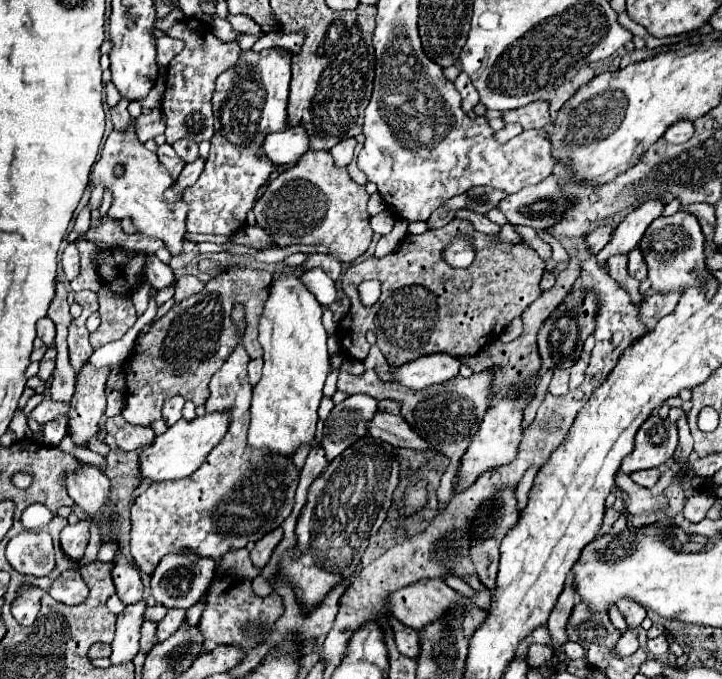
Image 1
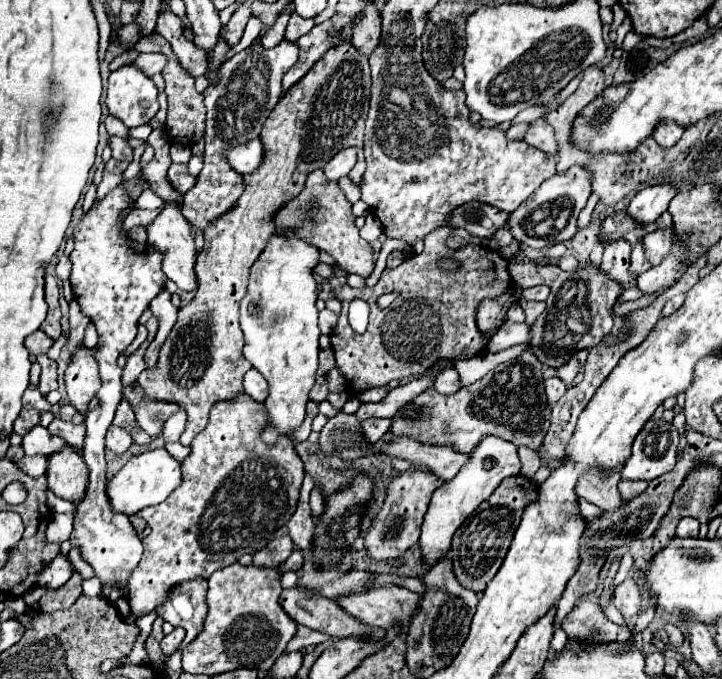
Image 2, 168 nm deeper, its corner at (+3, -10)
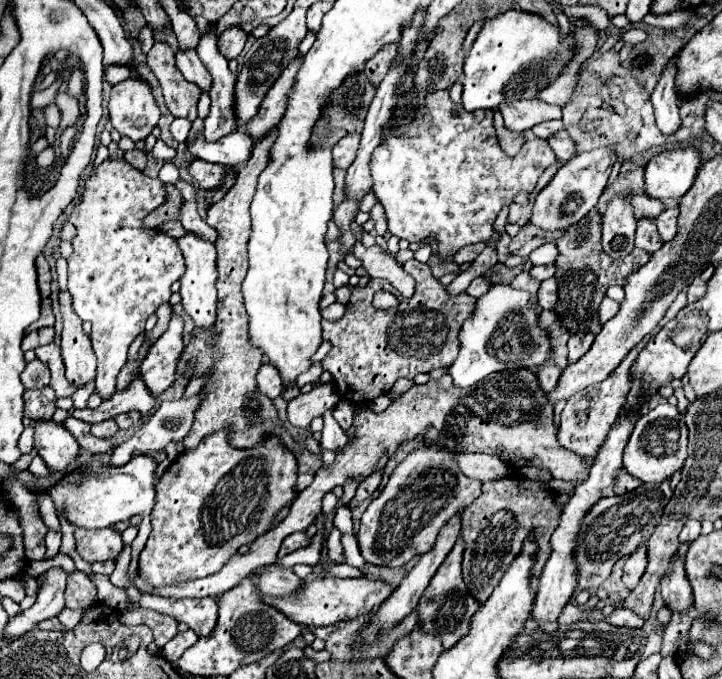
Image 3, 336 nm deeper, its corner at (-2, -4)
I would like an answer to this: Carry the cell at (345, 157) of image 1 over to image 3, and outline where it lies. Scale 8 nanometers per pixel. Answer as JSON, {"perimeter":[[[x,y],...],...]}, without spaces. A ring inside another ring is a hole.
{"perimeter":[[[349,134],[333,146],[333,164],[335,164],[335,168],[347,170],[351,166],[351,160],[355,160],[355,152],[359,148],[359,138],[361,138],[359,134]]]}

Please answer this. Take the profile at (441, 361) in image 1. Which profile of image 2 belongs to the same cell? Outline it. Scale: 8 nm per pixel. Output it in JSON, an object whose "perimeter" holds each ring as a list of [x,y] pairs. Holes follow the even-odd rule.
{"perimeter":[[[448,368],[448,370],[442,370],[442,374],[438,376],[438,382],[434,382],[434,388],[440,392],[440,394],[454,394],[462,388],[462,382],[458,380],[458,372],[456,368]]]}

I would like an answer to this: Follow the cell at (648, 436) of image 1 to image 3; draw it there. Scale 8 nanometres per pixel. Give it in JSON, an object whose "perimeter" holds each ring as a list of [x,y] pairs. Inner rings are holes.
{"perimeter":[[[659,404],[647,410],[635,422],[633,434],[627,442],[627,452],[623,456],[625,470],[643,482],[663,482],[675,470],[683,466],[687,458],[687,426],[679,410],[671,404]]]}

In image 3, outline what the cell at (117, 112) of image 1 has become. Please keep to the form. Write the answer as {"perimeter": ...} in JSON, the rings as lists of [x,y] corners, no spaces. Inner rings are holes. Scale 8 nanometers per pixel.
{"perimeter":[[[133,148],[133,150],[127,150],[127,152],[125,152],[125,160],[127,160],[133,168],[143,170],[143,168],[145,168],[145,162],[147,162],[147,156],[145,156],[145,152]]]}

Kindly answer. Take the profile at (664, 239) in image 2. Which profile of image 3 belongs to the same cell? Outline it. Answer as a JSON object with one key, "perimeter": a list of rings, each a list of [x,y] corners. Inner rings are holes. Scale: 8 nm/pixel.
{"perimeter":[[[669,208],[665,212],[659,214],[659,218],[655,220],[655,226],[659,230],[659,236],[663,242],[669,242],[675,236],[675,228],[677,228],[677,208]]]}

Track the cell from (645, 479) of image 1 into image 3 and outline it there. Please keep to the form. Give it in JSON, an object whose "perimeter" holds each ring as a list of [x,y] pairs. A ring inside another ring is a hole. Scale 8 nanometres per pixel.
{"perimeter":[[[623,472],[623,474],[617,478],[617,484],[613,486],[613,492],[615,492],[615,494],[627,494],[627,492],[631,492],[631,490],[639,488],[641,484],[643,484],[643,482],[641,482],[639,478],[629,476],[627,472]]]}

